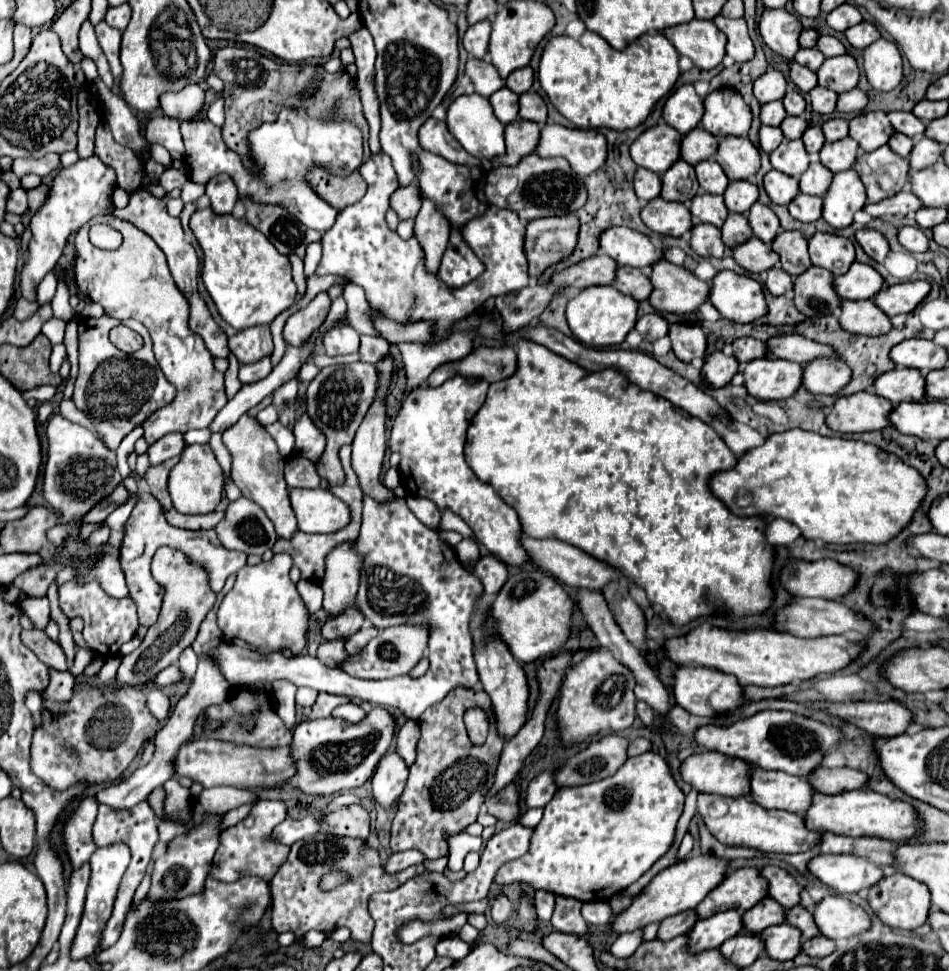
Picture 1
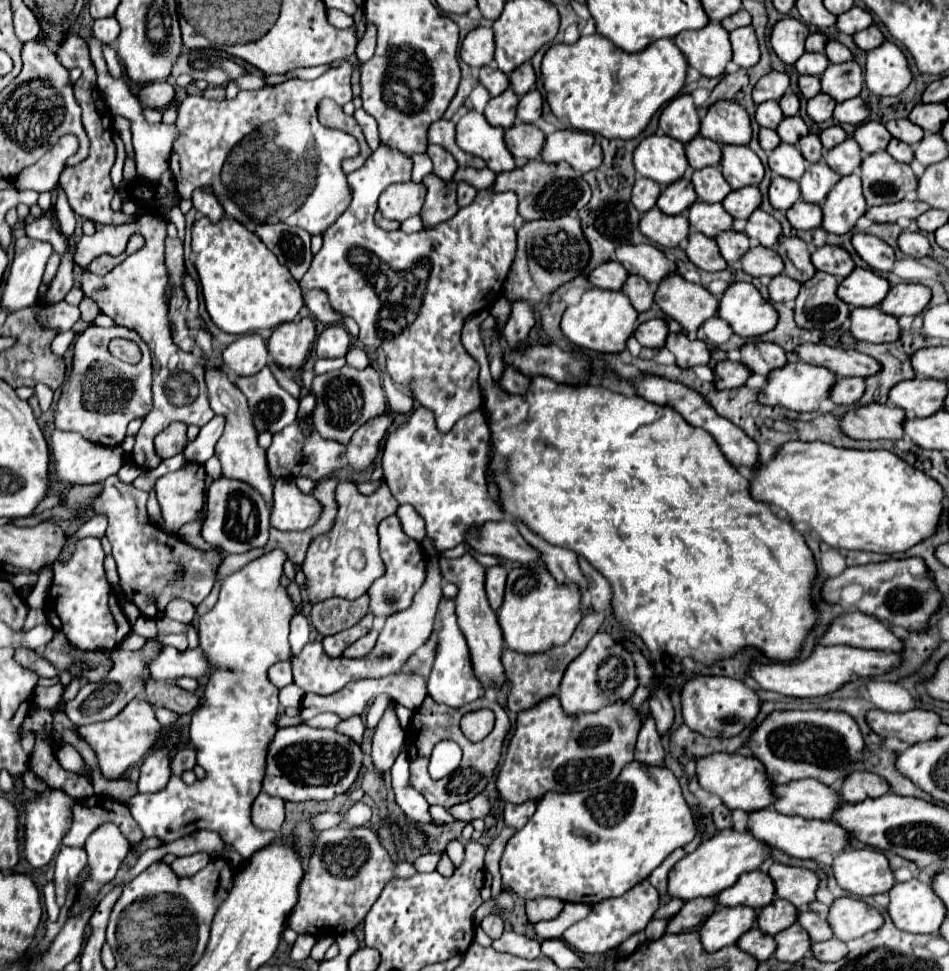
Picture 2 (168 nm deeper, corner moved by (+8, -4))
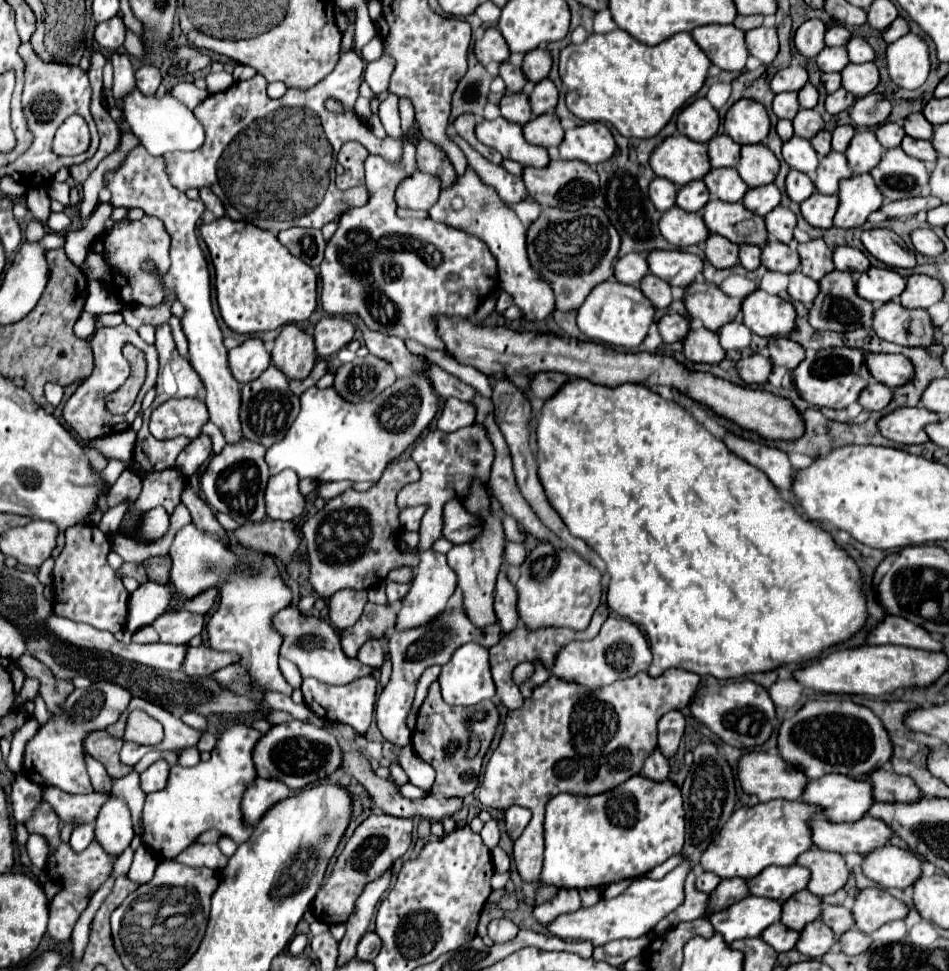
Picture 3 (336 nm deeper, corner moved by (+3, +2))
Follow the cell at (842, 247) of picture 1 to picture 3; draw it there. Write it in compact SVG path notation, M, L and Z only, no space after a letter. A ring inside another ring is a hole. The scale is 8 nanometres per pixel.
M851 246L835 248L833 262L837 270L847 270L847 272L865 272L871 266L869 258L861 250L851 248Z

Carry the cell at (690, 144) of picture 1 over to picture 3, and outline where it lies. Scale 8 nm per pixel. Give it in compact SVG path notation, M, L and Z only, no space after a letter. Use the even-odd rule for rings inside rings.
M727 134L715 136L707 146L709 146L709 158L713 168L737 166L737 160L741 158L741 146L737 146L737 142L733 142Z

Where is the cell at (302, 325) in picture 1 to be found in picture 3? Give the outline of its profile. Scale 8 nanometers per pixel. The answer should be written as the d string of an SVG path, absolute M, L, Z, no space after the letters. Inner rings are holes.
M287 324L275 340L271 362L289 380L305 380L315 366L315 344L313 338L299 330L295 324Z

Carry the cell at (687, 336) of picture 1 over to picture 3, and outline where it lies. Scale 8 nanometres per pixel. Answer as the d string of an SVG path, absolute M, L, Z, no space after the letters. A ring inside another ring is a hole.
M691 330L683 340L685 358L691 362L719 364L725 358L725 350L719 344L719 336L711 330Z

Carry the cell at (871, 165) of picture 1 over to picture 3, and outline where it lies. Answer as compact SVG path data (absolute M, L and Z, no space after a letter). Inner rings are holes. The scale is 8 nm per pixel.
M903 148L887 150L881 162L871 170L871 176L883 192L885 202L919 196L921 188L929 182L925 162L907 156Z

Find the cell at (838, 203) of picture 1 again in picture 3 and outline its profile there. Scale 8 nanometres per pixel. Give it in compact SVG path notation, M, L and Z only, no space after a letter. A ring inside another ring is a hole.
M859 174L843 180L839 186L839 208L835 214L837 228L857 228L863 226L871 212L879 210L883 204L881 190L873 184L871 174Z

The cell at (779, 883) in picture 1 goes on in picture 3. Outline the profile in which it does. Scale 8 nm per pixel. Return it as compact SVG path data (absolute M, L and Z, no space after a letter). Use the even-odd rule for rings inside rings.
M819 848L805 852L797 860L797 864L803 864L811 870L809 890L815 896L835 894L837 890L841 890L847 884L847 878L851 874L849 866L845 864L843 854L827 852L827 850L819 850Z

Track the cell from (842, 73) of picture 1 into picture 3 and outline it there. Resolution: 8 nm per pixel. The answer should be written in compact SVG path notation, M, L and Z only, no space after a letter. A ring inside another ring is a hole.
M873 62L849 64L841 72L841 76L843 76L843 88L847 92L851 92L853 96L857 96L857 98L867 96L879 84L879 70L877 70L877 66Z

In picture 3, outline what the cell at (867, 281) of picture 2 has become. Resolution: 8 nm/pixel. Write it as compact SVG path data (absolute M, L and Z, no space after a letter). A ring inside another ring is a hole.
M869 268L857 282L857 294L873 304L885 304L905 290L905 278L889 268Z

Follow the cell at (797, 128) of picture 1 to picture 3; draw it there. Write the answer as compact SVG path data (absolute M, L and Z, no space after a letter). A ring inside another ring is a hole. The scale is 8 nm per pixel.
M801 108L799 114L793 120L793 126L795 126L795 134L797 136L811 140L817 132L821 132L825 128L825 120L821 118L821 114L817 110Z

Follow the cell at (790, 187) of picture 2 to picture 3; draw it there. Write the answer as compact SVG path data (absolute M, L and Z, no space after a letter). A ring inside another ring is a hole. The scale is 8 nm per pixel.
M791 170L787 176L787 194L793 202L805 202L811 194L815 192L815 184L811 182L811 178L803 172Z

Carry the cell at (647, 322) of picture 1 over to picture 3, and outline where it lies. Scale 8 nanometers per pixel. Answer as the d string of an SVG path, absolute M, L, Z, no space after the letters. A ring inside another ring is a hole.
M667 314L659 320L657 326L659 326L659 332L663 336L663 342L669 342L669 344L677 342L677 340L683 340L691 330L689 320L681 314Z

